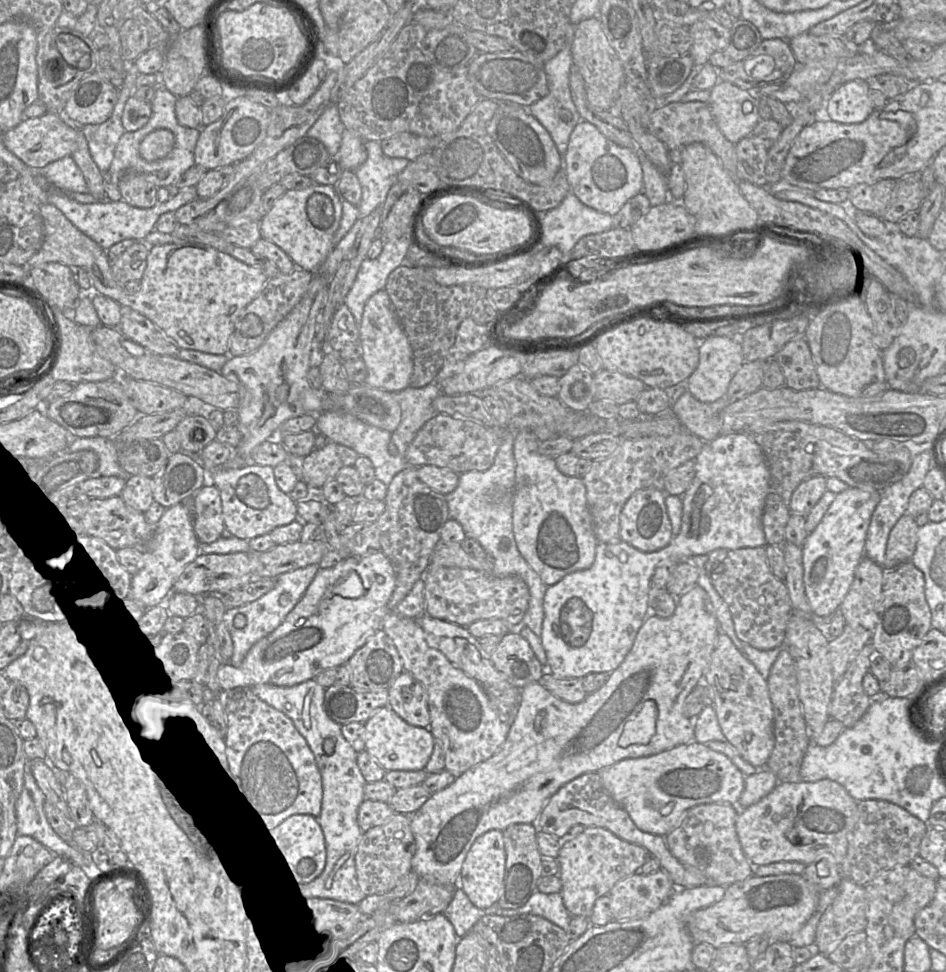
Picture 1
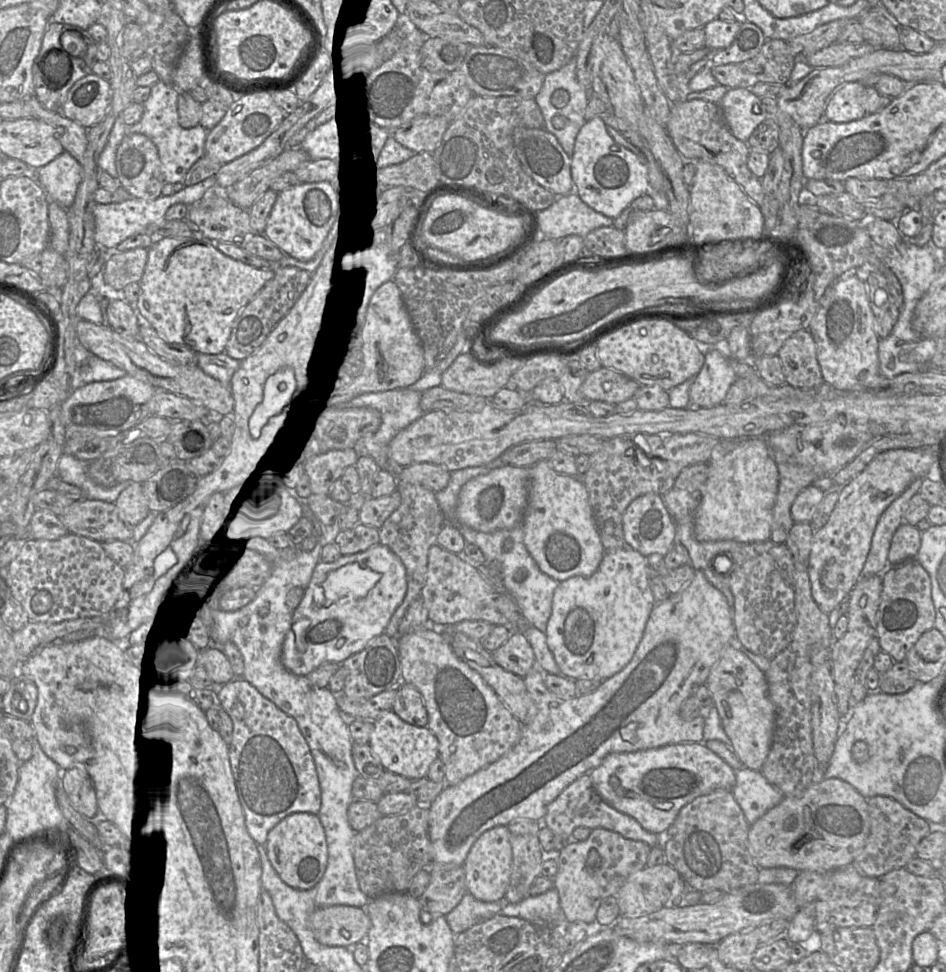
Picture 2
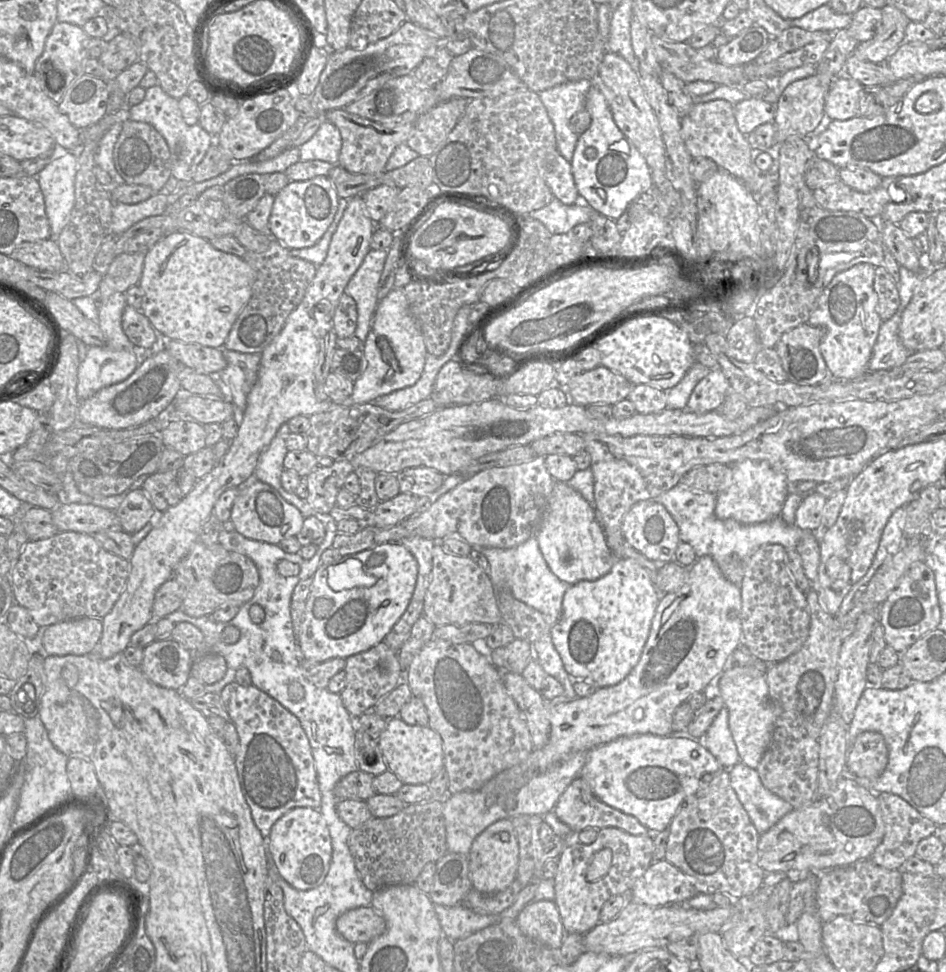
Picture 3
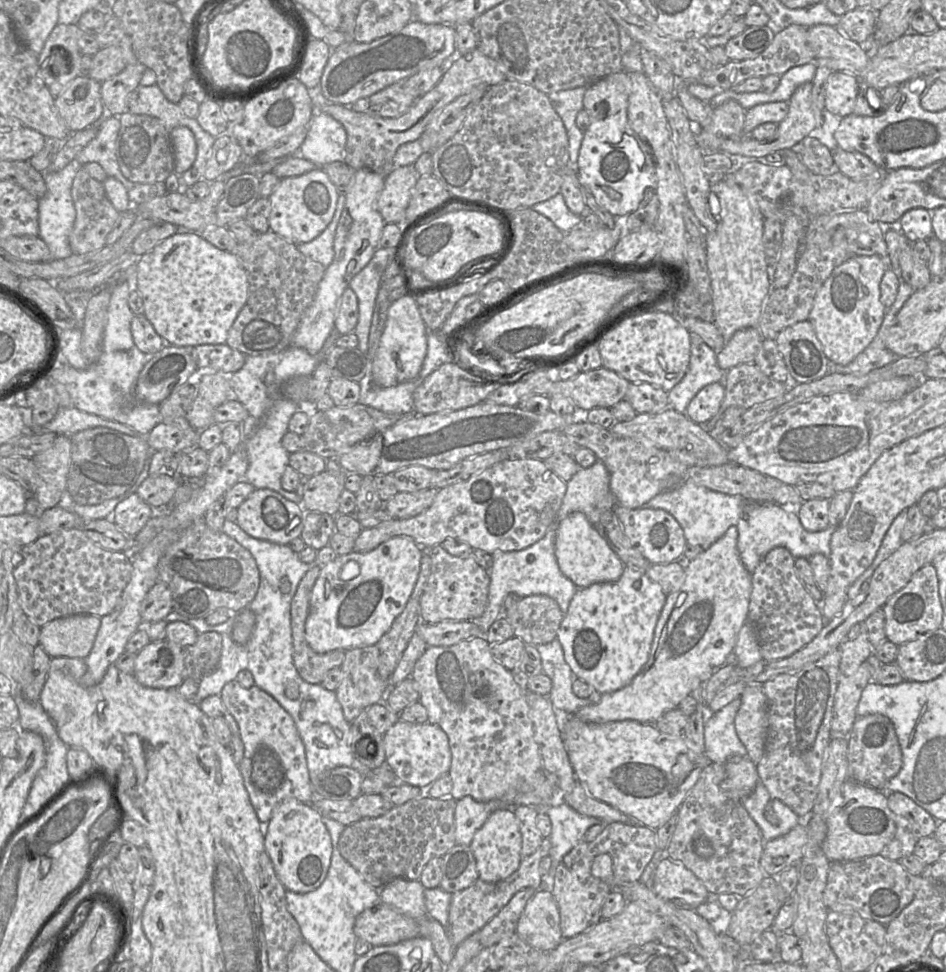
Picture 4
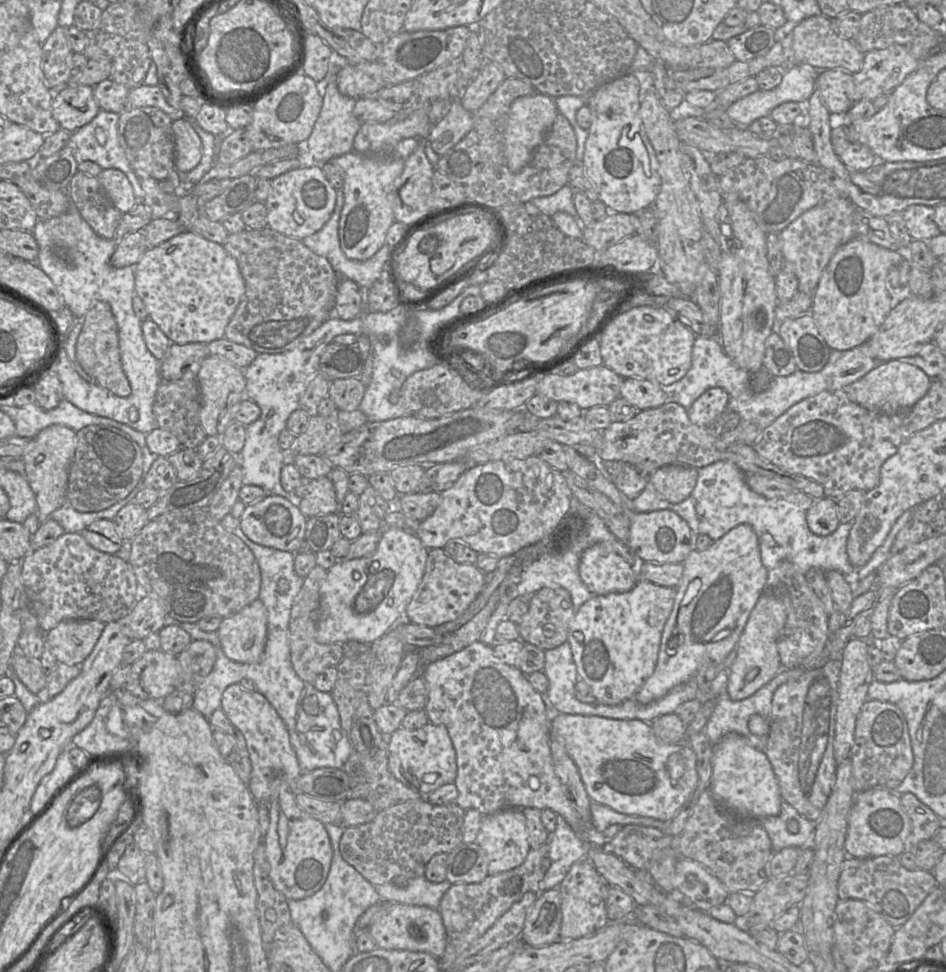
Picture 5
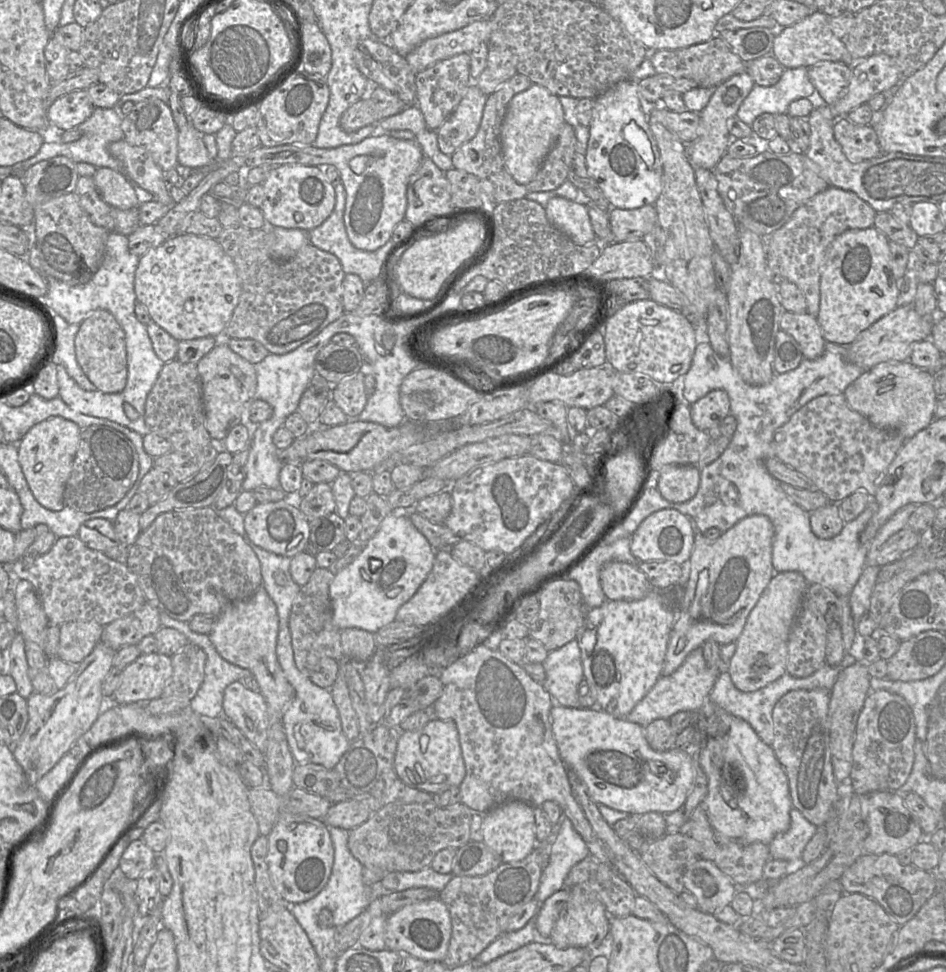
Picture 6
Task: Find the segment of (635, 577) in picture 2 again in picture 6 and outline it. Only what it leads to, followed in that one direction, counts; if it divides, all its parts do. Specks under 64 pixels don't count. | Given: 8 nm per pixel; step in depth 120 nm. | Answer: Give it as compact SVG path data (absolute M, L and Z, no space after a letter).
M652 589L639 600L606 600L601 606L587 609L584 622L575 637L581 650L584 681L587 682L599 709L625 719L662 676L667 644L679 614L672 609L670 589Z

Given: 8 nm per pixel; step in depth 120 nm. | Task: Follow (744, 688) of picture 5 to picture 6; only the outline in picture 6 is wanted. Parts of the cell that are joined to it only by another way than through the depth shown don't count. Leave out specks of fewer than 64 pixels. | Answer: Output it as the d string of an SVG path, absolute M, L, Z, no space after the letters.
M797 571L775 573L757 604L751 610L737 639L737 649L729 663L734 686L742 692L754 692L786 673L788 640L795 617L805 599L809 583Z

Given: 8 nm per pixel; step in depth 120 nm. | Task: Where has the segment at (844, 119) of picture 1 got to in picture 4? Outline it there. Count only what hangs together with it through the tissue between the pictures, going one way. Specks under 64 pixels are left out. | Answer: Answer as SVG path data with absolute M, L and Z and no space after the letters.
M832 72L825 90L825 110L841 118L853 114L860 79L847 72Z

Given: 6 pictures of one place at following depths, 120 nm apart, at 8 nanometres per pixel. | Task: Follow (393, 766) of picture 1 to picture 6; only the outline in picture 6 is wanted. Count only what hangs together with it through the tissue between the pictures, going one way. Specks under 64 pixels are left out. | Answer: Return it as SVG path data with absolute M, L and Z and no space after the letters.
M432 717L420 730L401 731L394 768L405 784L430 794L437 794L449 787L459 787L465 777L466 768L456 724Z

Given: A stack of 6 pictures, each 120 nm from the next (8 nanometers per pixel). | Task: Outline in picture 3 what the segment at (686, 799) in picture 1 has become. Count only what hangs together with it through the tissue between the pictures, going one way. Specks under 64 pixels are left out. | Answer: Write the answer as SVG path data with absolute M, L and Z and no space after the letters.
M673 733L668 736L638 734L620 737L590 750L580 777L586 780L599 800L623 813L634 816L654 834L669 827L683 802L697 792L705 774L717 773L721 769L725 768L698 739L686 733Z

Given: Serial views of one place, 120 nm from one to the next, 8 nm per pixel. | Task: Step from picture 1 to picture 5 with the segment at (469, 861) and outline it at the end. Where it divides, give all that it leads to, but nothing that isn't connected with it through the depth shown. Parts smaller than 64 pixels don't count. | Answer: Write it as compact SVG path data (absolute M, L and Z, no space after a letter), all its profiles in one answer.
M504 808L482 819L476 843L484 851L488 863L488 875L494 875L520 866L531 850L524 808Z

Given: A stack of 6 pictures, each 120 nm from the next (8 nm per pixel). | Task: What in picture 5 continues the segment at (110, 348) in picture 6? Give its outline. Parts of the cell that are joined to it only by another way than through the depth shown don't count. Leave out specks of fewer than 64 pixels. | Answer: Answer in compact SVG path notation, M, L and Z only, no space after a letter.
M95 302L84 315L75 351L77 361L95 383L119 397L130 395L131 387L120 362L117 324L107 302Z

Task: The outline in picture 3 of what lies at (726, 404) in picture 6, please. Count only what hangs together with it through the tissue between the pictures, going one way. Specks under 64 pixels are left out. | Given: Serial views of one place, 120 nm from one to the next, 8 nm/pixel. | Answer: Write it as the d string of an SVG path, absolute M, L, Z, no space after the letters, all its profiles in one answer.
M721 369L709 372L694 387L687 410L703 414L718 410L729 392L729 383Z

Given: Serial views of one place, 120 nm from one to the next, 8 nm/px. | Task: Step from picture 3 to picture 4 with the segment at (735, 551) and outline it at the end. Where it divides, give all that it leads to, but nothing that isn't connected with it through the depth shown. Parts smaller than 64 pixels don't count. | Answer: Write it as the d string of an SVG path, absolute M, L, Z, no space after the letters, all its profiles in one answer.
M686 477L681 484L676 485L676 487L673 487L671 490L665 490L654 496L644 506L663 509L670 513L681 525L687 543L699 545L703 550L710 548L712 544L724 536L731 526L737 527L737 548L745 568L751 574L755 571L765 555L776 547L787 548L795 559L809 559L812 555L817 553L829 557L831 536L837 528L829 526L827 529L819 532L809 532L802 526L796 511L789 506L780 506L776 503L755 502L741 496L732 496L713 491L704 486L697 485L691 477Z

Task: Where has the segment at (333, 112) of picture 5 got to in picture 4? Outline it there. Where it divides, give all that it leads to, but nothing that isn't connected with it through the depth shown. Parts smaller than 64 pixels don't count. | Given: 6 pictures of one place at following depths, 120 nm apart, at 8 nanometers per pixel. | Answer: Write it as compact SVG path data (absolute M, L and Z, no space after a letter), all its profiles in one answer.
M315 113L299 152L304 159L325 166L344 160L346 142L346 130L339 121L329 114Z

